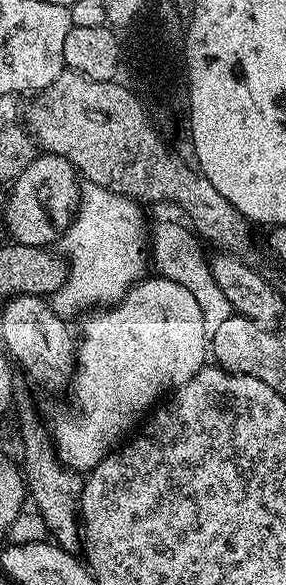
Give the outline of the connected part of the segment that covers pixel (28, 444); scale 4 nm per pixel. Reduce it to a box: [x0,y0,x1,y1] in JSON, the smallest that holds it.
[16,396,83,550]

